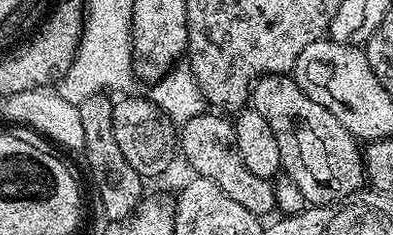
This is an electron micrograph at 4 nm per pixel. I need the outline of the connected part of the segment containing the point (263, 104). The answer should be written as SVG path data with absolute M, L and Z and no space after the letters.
M292 75L260 76L253 85L251 106L259 114L263 114L263 118L267 118L267 126L271 126L279 145L282 171L302 191L308 205L321 207L337 203L343 197L351 196L364 187L364 159L357 138L350 134L343 122L339 122L339 118L335 118L335 114L331 114L331 110L323 110L319 102L311 102L311 98L303 94Z

